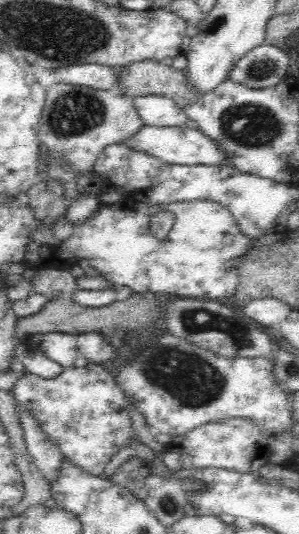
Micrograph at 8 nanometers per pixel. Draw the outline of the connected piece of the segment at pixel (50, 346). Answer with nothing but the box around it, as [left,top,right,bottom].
[40,333,78,369]

